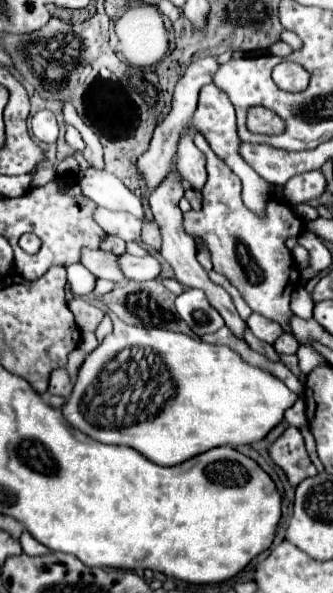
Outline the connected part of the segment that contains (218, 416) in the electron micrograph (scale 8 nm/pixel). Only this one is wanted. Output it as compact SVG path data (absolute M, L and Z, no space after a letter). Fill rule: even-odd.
M117 317L113 319L113 325L115 331L87 355L79 369L73 393L61 407L63 417L91 439L133 447L153 463L171 467L221 445L235 447L261 441L283 421L283 413L297 401L297 395L291 393L281 379L245 363L239 353L225 345L209 345L175 331L127 325ZM125 347L151 347L161 355L175 381L173 403L165 403L163 411L153 419L147 417L147 413L127 415L123 403L125 397L111 397L111 371L105 367ZM87 389L91 399L87 397Z

